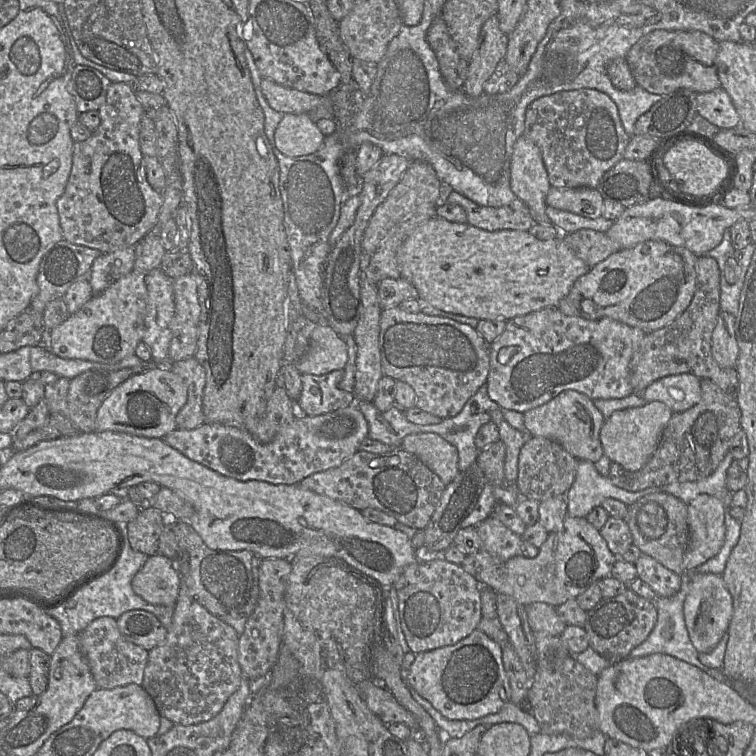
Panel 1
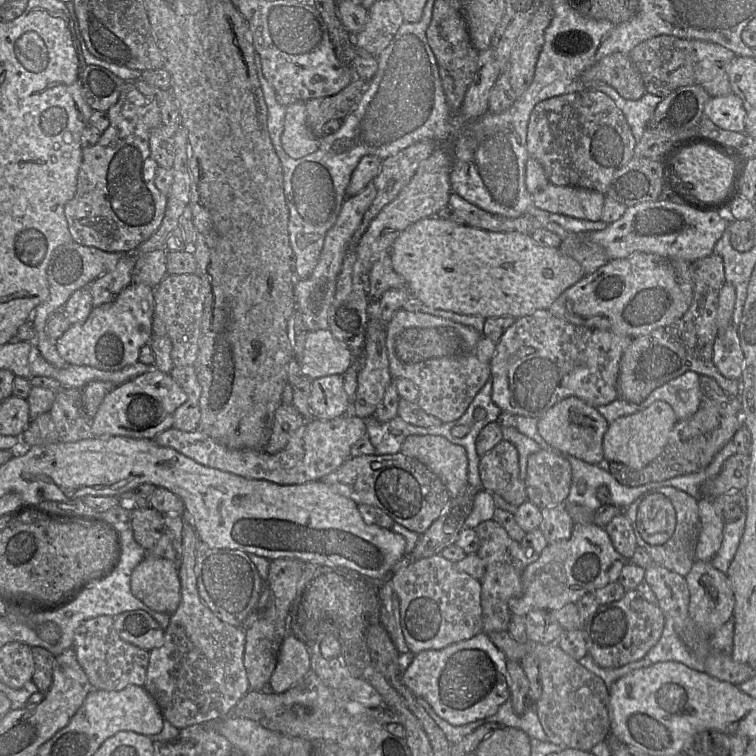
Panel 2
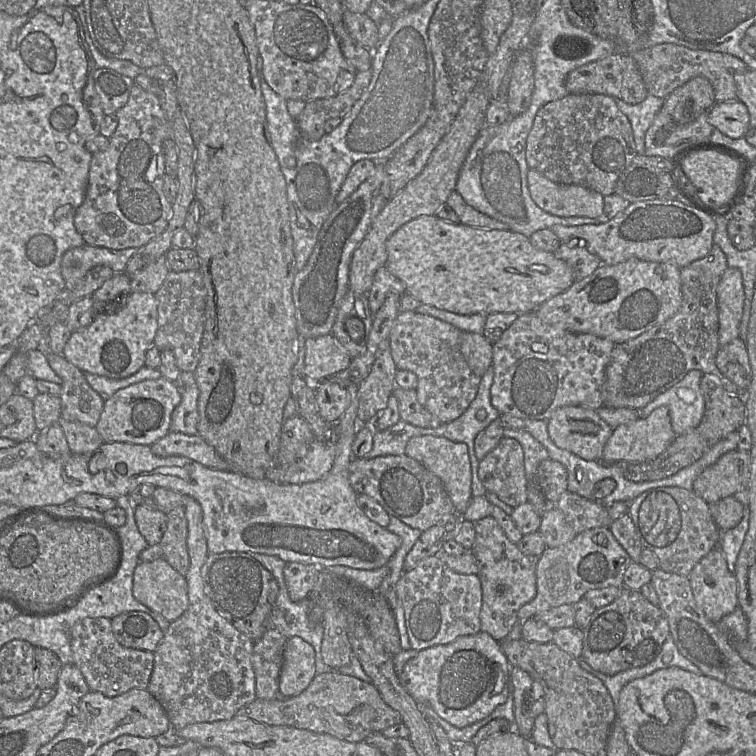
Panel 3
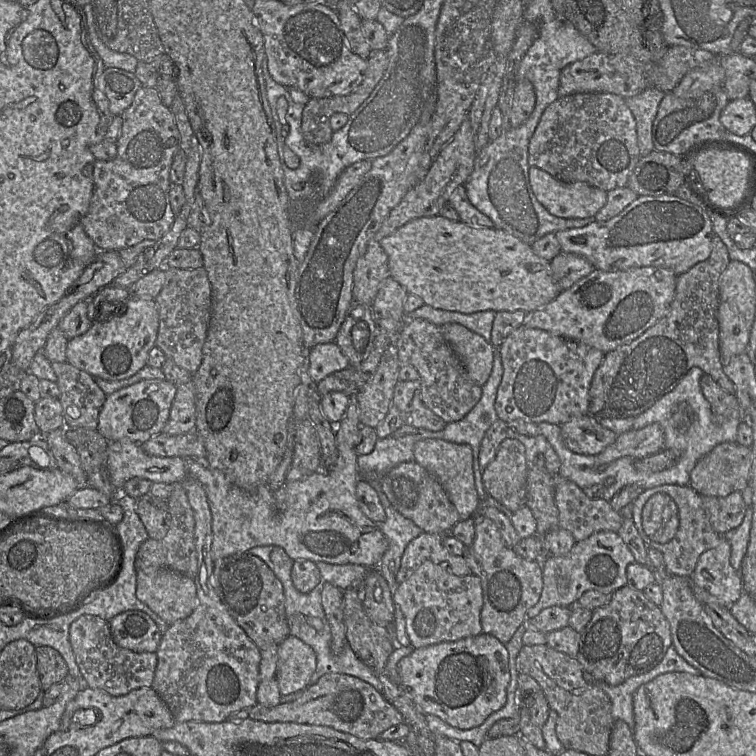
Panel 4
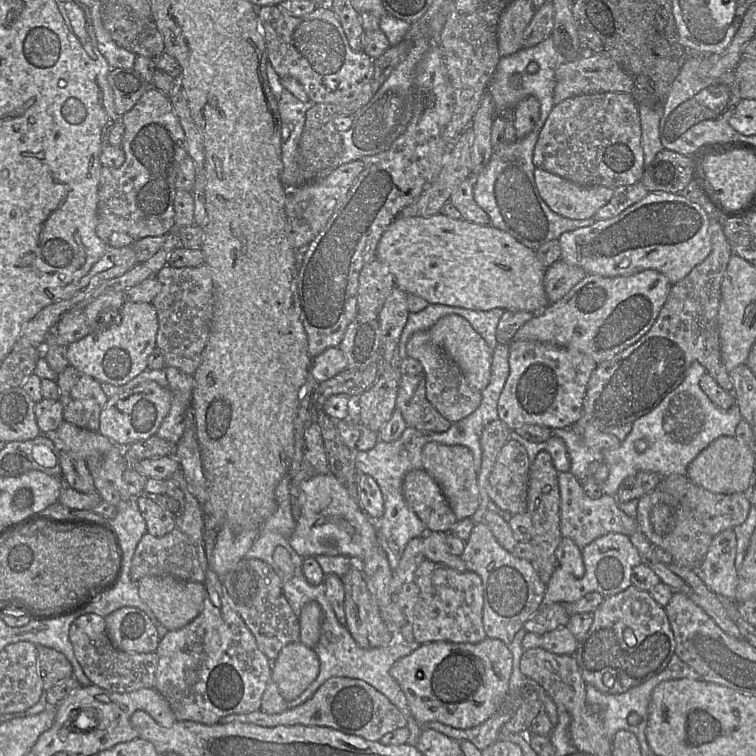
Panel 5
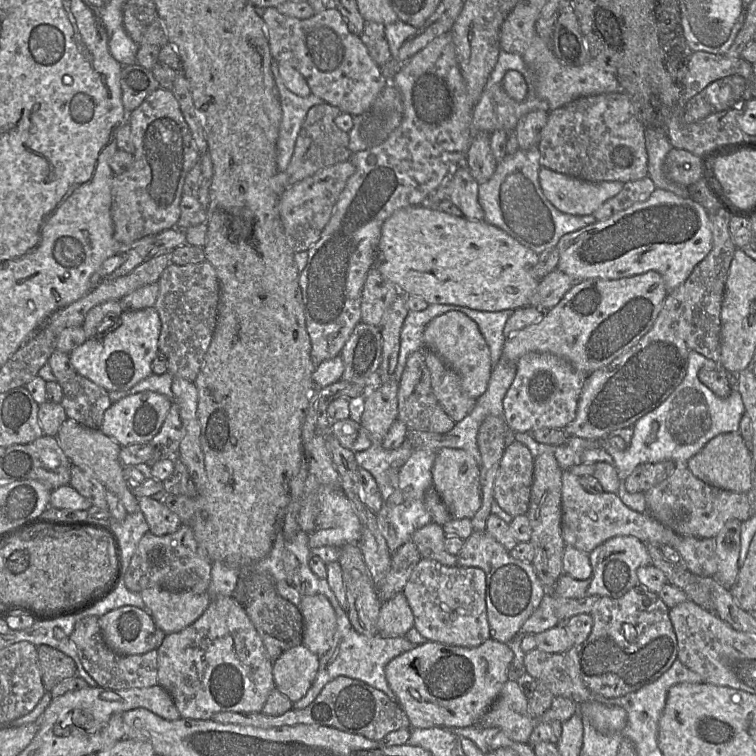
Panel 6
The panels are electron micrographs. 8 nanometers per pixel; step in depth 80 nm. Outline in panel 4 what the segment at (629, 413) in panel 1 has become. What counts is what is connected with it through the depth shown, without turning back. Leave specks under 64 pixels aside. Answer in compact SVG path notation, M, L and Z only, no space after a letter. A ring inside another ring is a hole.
M653 423L617 435L615 442L597 455L597 461L608 465L621 457L632 457L639 460L654 455L663 449L663 429L659 424Z

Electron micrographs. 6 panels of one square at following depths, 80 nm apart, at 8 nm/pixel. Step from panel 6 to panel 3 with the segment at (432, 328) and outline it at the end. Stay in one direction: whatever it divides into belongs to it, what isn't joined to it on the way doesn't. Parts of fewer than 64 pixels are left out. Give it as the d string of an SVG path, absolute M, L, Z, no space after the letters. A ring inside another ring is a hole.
M462 332L460 350L470 369L482 377L492 365L493 344L483 335Z

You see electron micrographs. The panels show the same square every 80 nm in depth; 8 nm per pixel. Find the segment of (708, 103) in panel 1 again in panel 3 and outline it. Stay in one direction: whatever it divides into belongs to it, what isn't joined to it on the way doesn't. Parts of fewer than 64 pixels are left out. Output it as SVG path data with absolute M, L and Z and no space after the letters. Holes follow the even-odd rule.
M740 100L716 102L708 111L708 121L724 135L738 139L746 135L750 116Z

